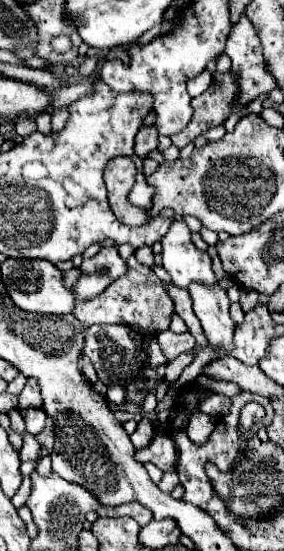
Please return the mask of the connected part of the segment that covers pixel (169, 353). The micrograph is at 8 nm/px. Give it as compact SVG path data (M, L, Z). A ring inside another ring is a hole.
M172 330L158 334L158 344L162 348L162 354L166 356L166 362L172 362L182 352L188 352L196 346L196 340L192 334L174 334Z

